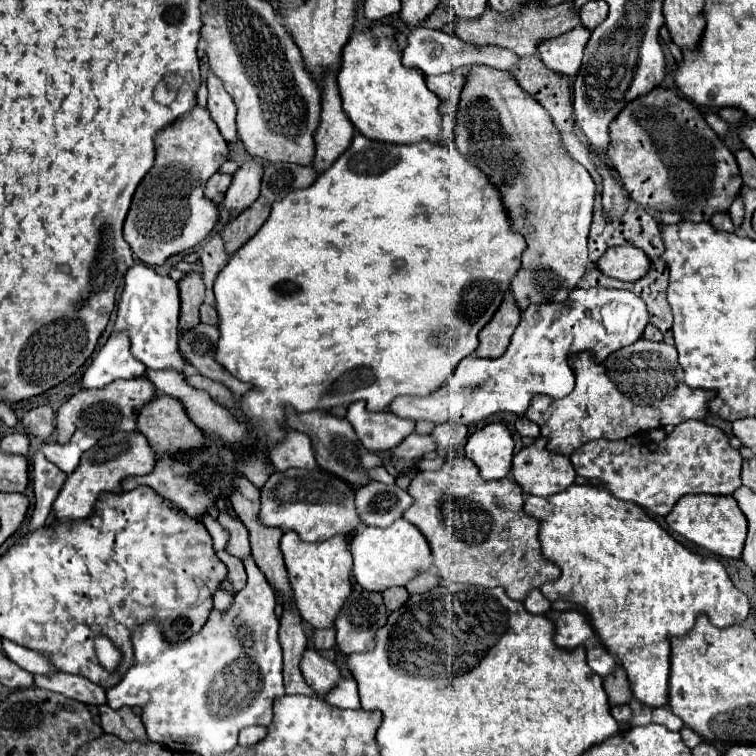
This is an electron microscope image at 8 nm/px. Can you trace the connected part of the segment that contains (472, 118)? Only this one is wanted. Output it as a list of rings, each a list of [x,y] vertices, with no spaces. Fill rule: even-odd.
[[[475,66],[467,76],[463,88],[455,142],[461,154],[465,154],[473,164],[477,164],[499,188],[503,202],[513,220],[513,228],[527,240],[527,250],[523,252],[523,268],[511,280],[511,296],[519,310],[525,310],[529,304],[543,302],[563,302],[569,292],[579,284],[587,266],[587,236],[593,214],[595,182],[589,172],[577,164],[565,152],[557,128],[551,124],[545,108],[535,102],[535,98],[519,84],[509,72],[495,70],[489,66]]]

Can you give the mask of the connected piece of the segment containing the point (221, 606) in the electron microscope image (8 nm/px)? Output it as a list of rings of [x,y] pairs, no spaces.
[[[219,588],[219,590],[215,592],[215,596],[213,596],[213,602],[215,602],[217,612],[225,612],[225,610],[231,606],[233,596],[231,596],[231,594],[227,594],[227,592],[223,592],[223,590]]]

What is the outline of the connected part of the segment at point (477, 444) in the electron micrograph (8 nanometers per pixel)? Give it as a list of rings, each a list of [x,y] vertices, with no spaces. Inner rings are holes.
[[[491,422],[475,430],[465,446],[465,456],[475,462],[483,480],[501,480],[511,472],[513,438],[505,424]]]

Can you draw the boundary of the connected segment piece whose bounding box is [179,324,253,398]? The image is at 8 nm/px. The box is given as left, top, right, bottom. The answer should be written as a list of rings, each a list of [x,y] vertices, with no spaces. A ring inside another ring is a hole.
[[[199,324],[193,330],[187,330],[179,338],[179,350],[181,354],[199,370],[199,374],[217,380],[225,384],[237,398],[245,396],[253,386],[239,382],[233,378],[217,360],[215,360],[215,350],[217,350],[217,340],[219,340],[219,328],[217,326],[207,326]]]

